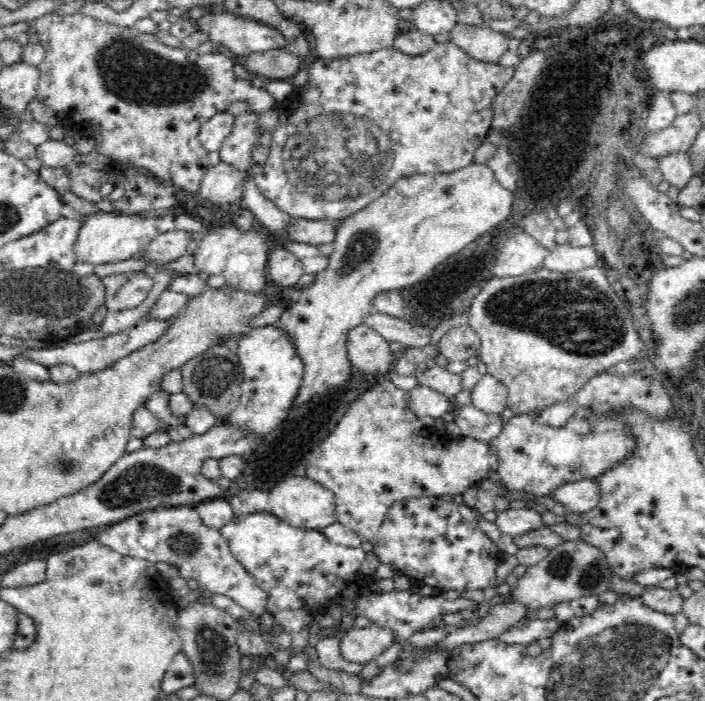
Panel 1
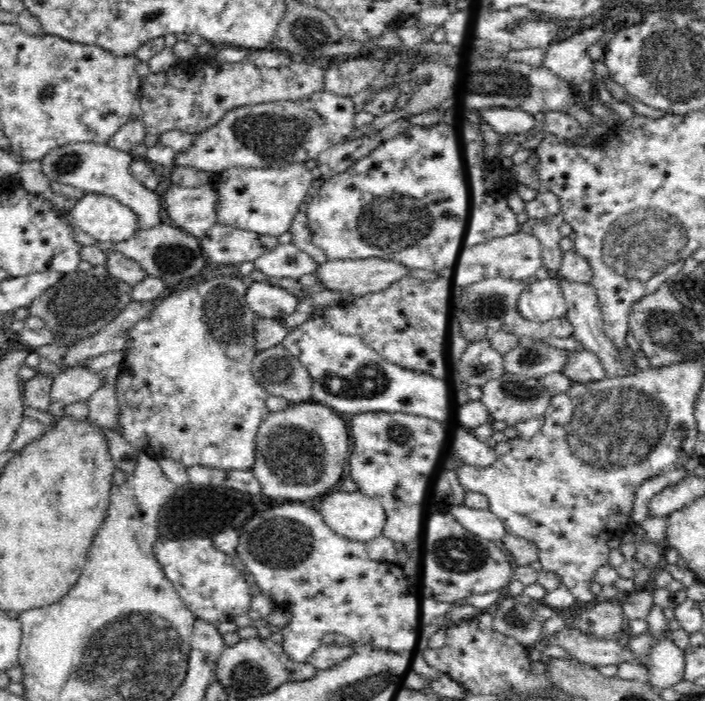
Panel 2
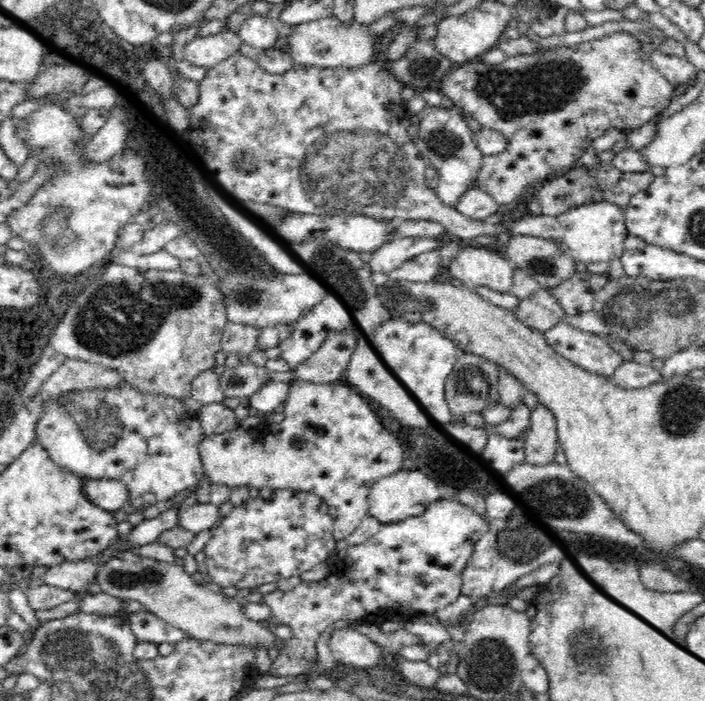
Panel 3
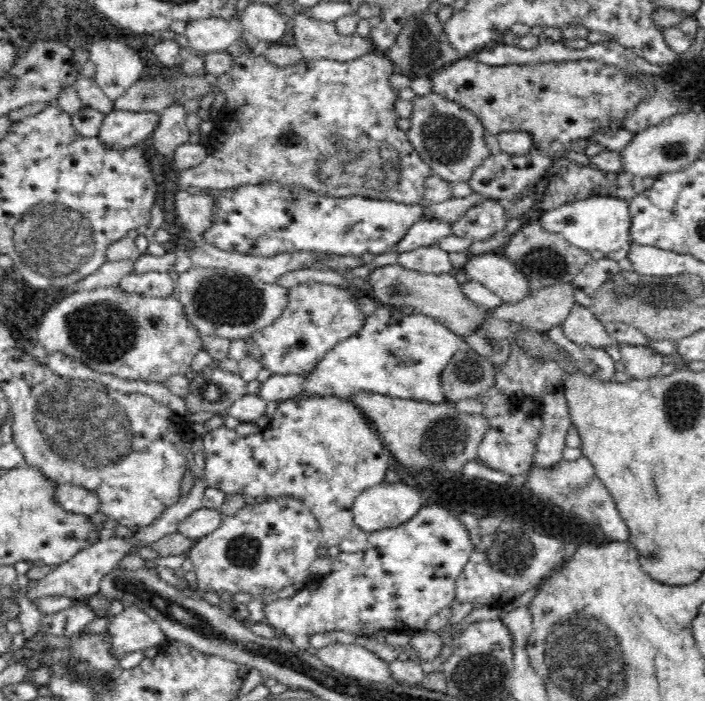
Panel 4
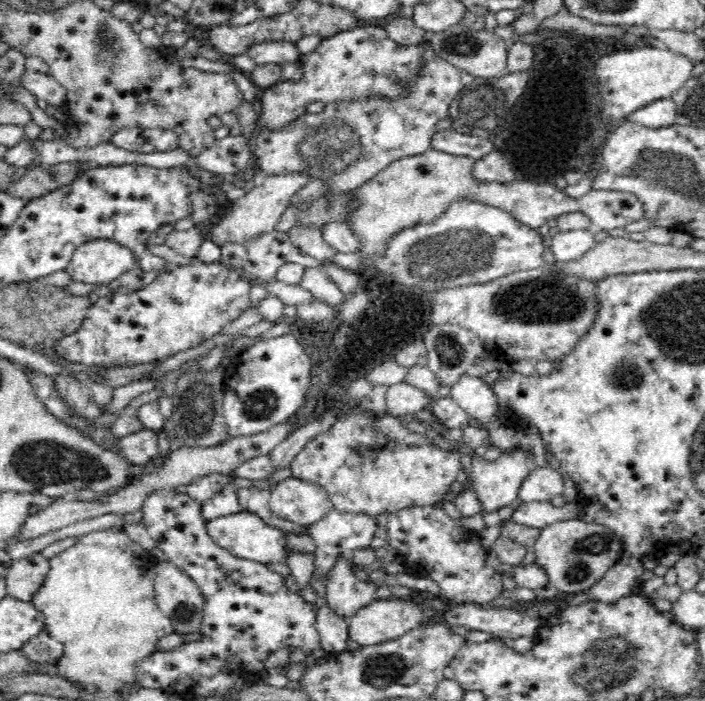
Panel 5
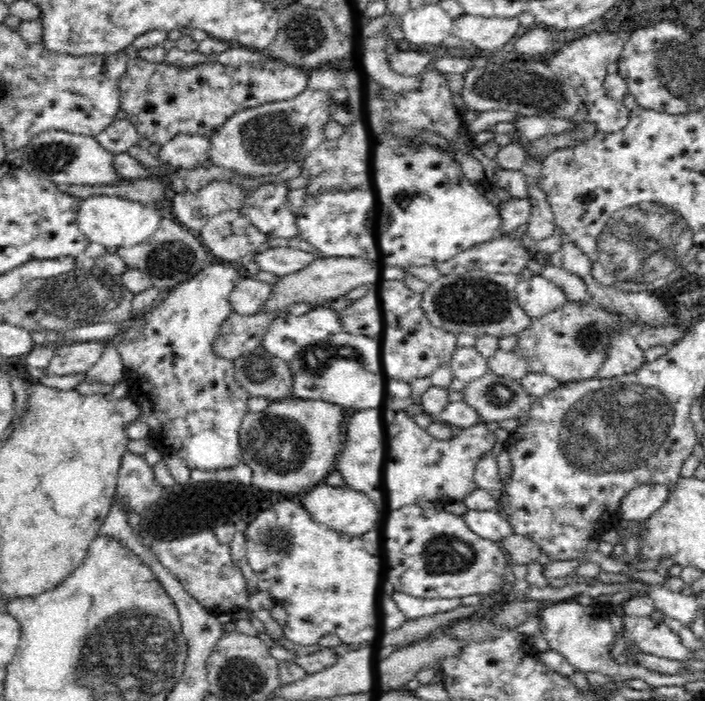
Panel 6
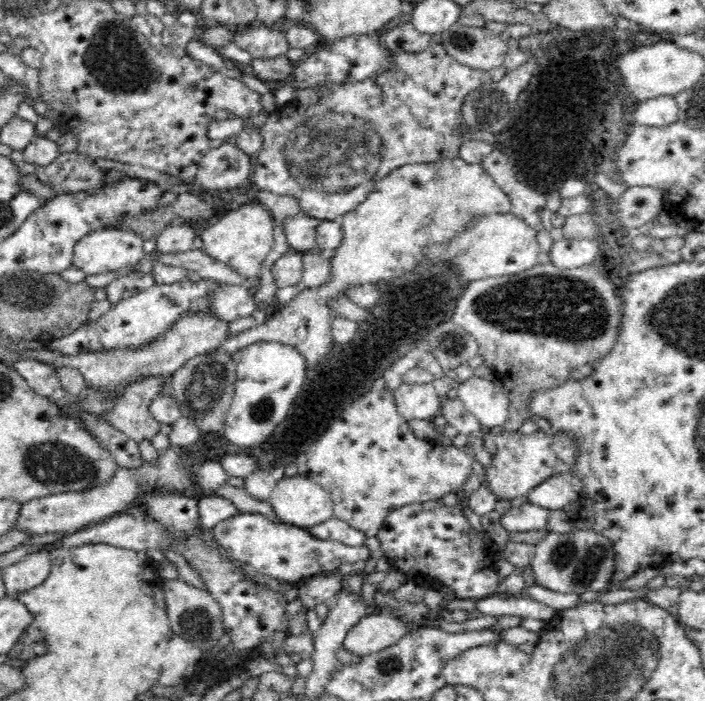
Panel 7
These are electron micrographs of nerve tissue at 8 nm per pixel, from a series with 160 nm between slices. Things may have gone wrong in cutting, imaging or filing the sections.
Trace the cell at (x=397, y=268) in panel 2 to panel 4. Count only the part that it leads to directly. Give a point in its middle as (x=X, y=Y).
(x=438, y=296)

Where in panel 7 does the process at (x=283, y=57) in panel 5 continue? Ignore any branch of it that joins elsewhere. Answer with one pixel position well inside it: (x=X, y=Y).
(x=265, y=42)

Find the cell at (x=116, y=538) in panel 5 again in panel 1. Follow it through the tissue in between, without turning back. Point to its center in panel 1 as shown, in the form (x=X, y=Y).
(x=105, y=625)

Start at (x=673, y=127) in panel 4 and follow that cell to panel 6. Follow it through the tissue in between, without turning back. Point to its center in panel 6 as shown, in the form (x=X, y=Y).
(x=63, y=158)

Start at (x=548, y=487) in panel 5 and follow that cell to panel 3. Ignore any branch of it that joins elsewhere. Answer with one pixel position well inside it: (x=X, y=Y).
(x=109, y=496)

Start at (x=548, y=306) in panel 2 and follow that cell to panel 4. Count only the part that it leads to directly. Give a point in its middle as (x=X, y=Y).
(x=159, y=284)

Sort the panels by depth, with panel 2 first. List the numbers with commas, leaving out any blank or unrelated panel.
2, 6, 4, 3, 1, 7, 5

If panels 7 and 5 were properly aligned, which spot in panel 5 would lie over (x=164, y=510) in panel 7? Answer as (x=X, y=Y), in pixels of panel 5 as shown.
(x=164, y=510)

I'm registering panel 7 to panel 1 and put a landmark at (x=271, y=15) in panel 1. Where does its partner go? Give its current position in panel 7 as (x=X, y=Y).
(x=271, y=15)

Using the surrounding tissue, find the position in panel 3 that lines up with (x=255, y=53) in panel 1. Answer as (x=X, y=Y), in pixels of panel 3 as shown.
(x=443, y=60)

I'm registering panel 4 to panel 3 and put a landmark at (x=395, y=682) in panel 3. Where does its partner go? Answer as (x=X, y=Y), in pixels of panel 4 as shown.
(x=389, y=688)

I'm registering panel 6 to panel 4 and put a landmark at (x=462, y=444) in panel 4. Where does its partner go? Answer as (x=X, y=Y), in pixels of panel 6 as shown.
(x=250, y=444)

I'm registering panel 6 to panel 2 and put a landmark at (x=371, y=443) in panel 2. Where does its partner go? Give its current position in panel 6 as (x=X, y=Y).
(x=368, y=441)

